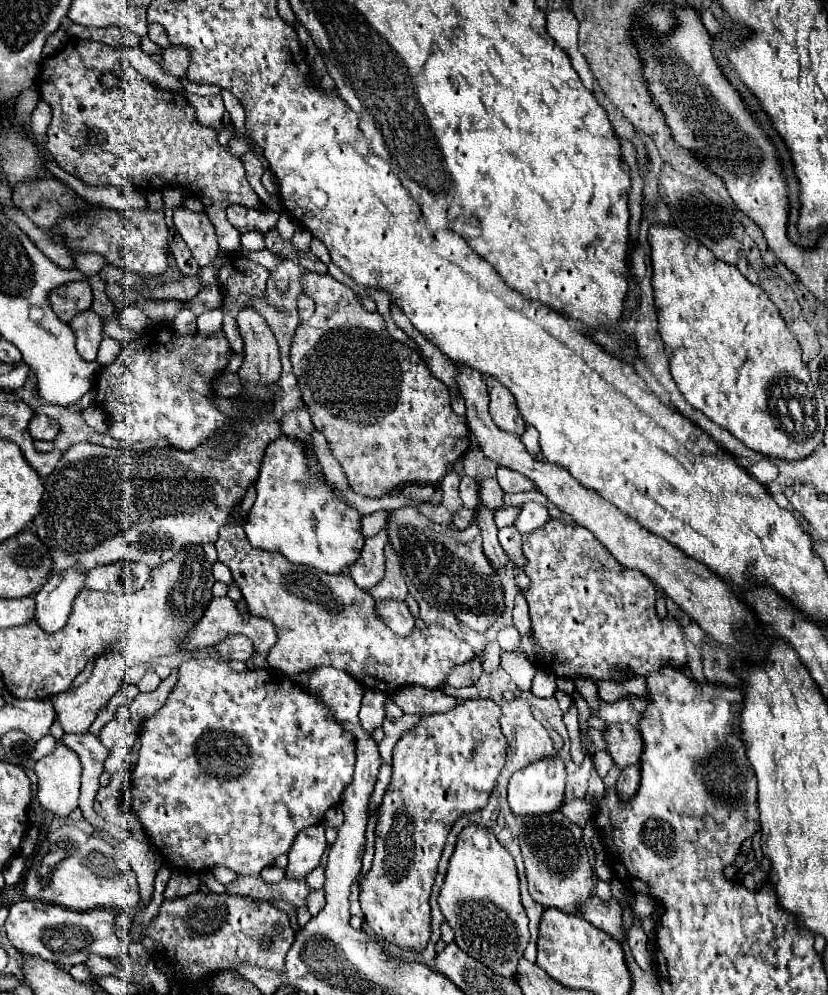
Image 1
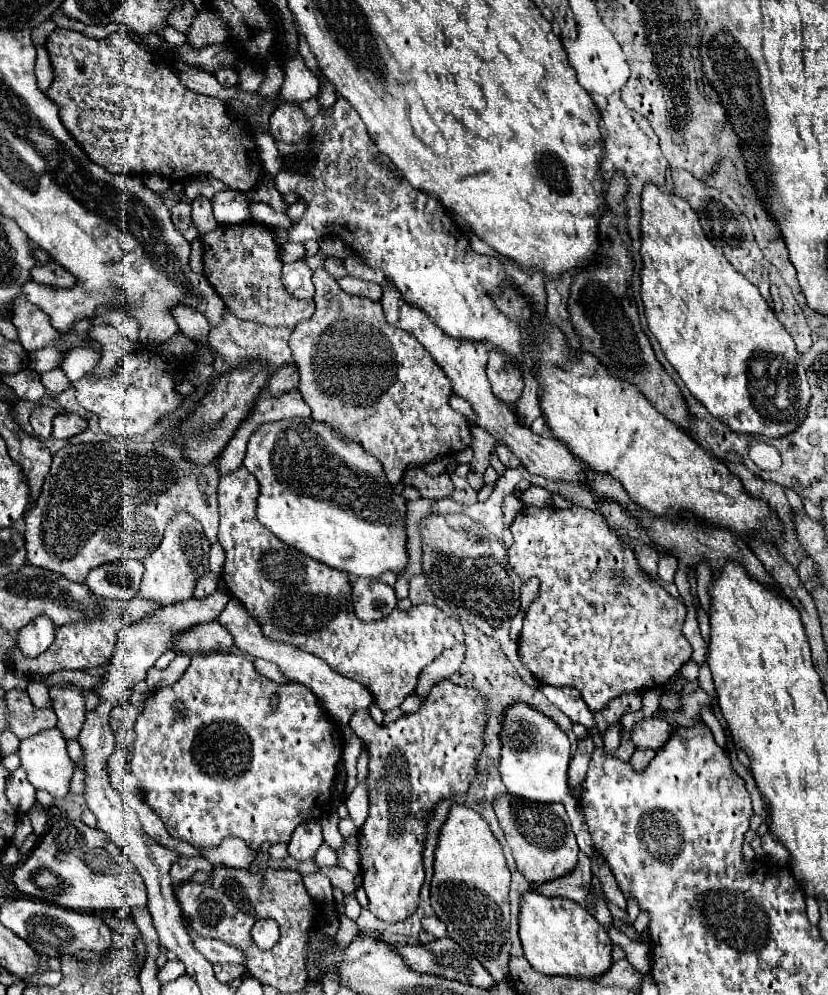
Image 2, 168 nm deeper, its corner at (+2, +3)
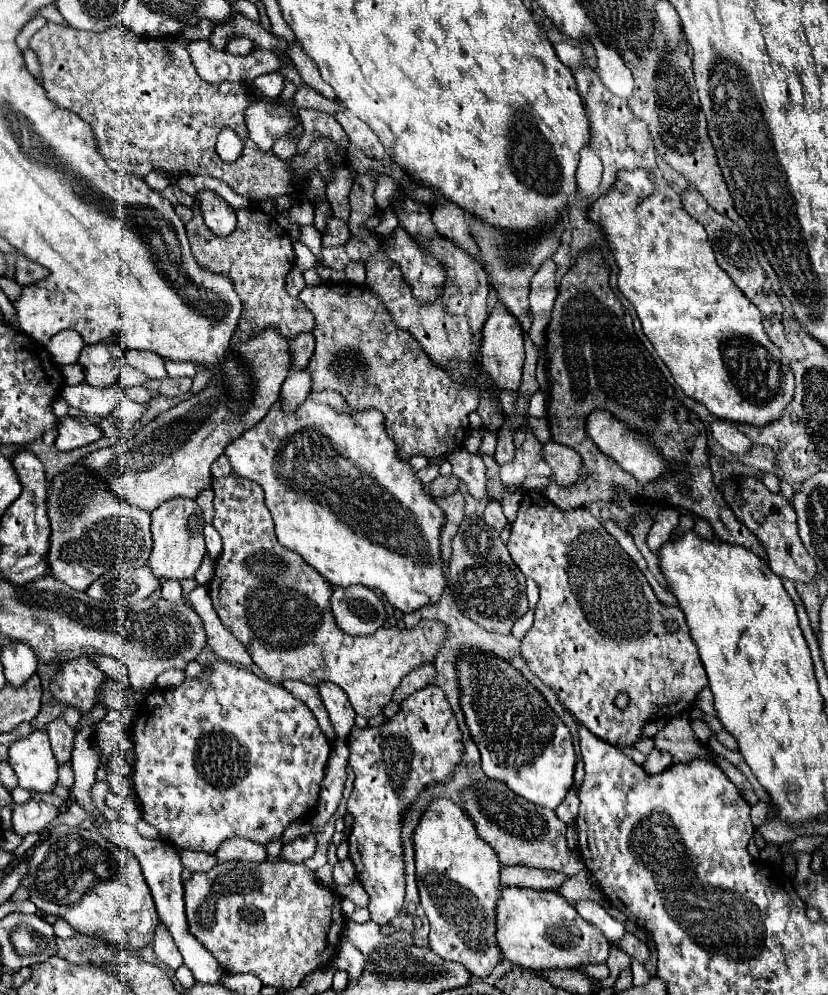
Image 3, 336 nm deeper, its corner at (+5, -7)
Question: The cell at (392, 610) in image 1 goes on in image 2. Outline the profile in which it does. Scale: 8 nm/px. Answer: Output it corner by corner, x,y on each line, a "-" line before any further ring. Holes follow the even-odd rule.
356,578
352,580
352,608
354,614
364,620
382,620
396,608
394,588
386,586
378,578

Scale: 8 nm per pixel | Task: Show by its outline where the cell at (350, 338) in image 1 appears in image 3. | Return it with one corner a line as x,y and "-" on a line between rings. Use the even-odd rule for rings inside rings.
315,284
315,286
305,286
305,290
299,294
299,300
313,312
315,316
315,352
309,360
307,372
311,374
311,390
323,392
323,390
335,390
343,394
349,410
363,412
369,408
375,408
383,412
385,416
385,430
389,438
397,446
397,454
403,460
409,460
411,456
425,456
425,458
437,458
445,456
447,450
457,450
463,446
461,442
467,436
469,430
469,420
467,414
477,410
479,404
479,394
475,388
465,386
465,384
455,384
443,372
439,366
435,366
425,352
419,348
415,338
409,332
399,330
393,322
391,316
387,314
383,302
367,290
367,286
325,286
325,284

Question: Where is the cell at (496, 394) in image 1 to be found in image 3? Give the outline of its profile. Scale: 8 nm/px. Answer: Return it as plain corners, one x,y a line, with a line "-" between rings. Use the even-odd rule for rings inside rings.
495,304
491,308
491,314
483,326
483,348
481,348
481,366
487,372
487,376
493,380
497,390
505,390
511,394
519,392
521,386
521,372
525,362
525,348
523,348
523,330
515,316
507,312
503,304

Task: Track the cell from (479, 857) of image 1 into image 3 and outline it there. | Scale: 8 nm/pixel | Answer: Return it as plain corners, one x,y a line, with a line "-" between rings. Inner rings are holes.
437,798
429,804
413,840
421,906
431,922
431,950
445,960
465,964
477,978
487,978
501,958
493,924
501,894
495,850
477,836
471,818
445,798

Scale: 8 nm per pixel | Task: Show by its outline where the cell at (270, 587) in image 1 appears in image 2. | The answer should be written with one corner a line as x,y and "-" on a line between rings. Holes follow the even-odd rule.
240,466
238,470
220,478
218,484
218,510
220,510
220,532
218,542
226,552
226,562
222,568
222,580
232,598
236,598
246,612
258,620
262,634
270,640
292,644
308,654
322,658
330,668
340,672
346,678
358,680
364,684
380,710
392,710
404,702
416,688
418,672
434,662
444,648
452,648
458,642
464,642
462,624
444,614
432,604
418,604
408,610
392,610
386,620
380,622
362,622
354,616
350,608
350,578
346,572
328,568
326,564
312,560
310,556
288,548
278,540
270,530
266,530
256,518
260,486
258,480

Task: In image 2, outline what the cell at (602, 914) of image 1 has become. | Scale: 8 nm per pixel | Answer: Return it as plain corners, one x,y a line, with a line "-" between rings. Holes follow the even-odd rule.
580,852
578,866
572,872
568,872
568,876
538,884
536,890
544,896
564,896
564,898
570,898
578,904
586,904
586,894
590,890
590,880
592,880
590,858
584,852

